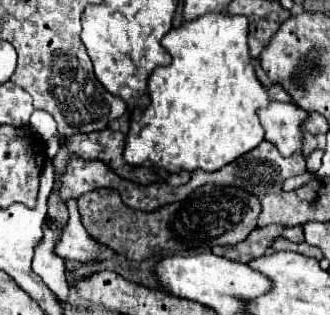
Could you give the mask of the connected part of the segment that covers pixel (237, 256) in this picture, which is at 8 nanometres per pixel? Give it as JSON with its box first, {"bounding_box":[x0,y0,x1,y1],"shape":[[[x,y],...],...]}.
{"bounding_box":[213,225,283,263],"shape":[[[267,225],[267,227],[257,227],[245,241],[233,245],[233,247],[215,247],[213,251],[217,255],[223,255],[231,261],[241,261],[247,263],[249,259],[261,257],[267,247],[273,245],[275,239],[279,239],[283,229],[279,225]]]}

